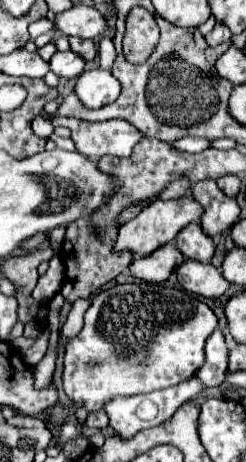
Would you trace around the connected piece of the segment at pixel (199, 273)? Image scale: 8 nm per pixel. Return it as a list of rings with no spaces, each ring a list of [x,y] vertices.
[[[185,260],[177,268],[177,280],[185,290],[205,298],[219,298],[229,288],[229,282],[215,266],[193,260]]]

